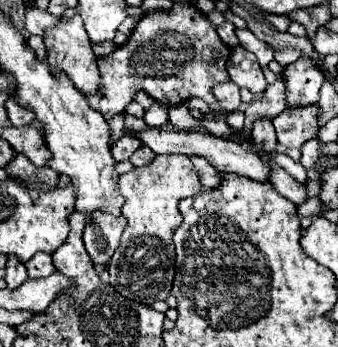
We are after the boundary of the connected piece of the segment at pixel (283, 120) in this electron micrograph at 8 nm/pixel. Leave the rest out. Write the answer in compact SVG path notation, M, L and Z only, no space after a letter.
M291 106L283 110L273 126L277 130L277 140L285 148L301 148L307 140L317 138L319 134L319 114L321 106Z

